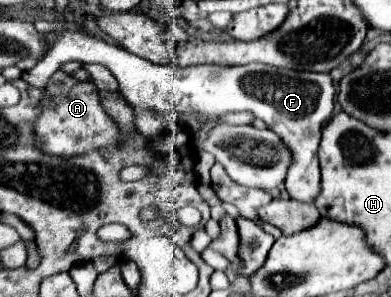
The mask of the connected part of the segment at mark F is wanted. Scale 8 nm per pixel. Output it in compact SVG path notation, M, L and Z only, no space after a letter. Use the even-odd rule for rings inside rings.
M58 29L55 46L47 52L43 60L29 72L23 72L23 80L35 88L43 88L53 72L59 70L63 62L81 62L81 64L101 64L111 70L117 78L121 94L135 110L151 110L163 118L169 116L173 108L181 126L191 132L197 132L207 122L221 118L227 112L251 112L267 124L267 130L275 132L287 150L291 152L291 164L287 168L285 188L293 200L313 202L319 194L319 140L323 124L333 114L335 100L335 82L331 74L317 72L279 72L267 64L243 64L243 66L219 66L219 64L201 64L201 66L157 66L149 60L143 60L135 54L125 52L123 48L109 44L101 38L91 38L81 32Z

